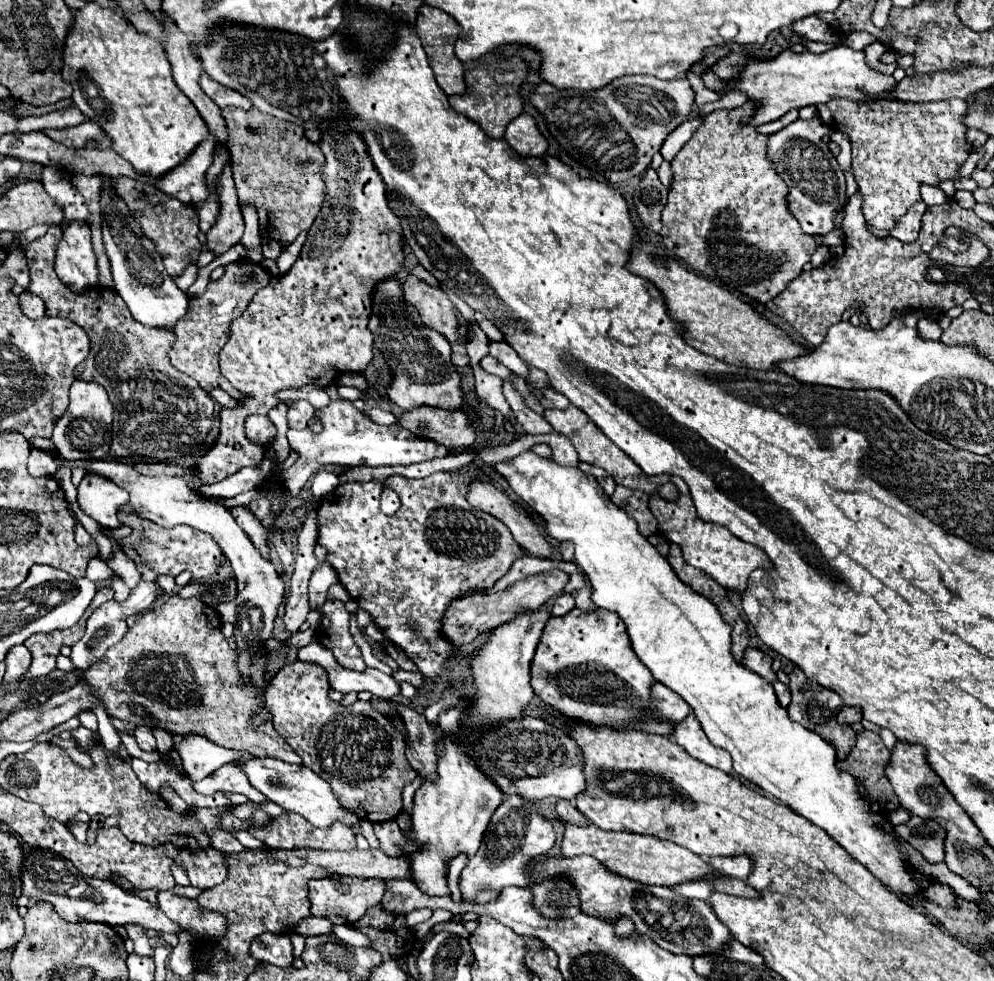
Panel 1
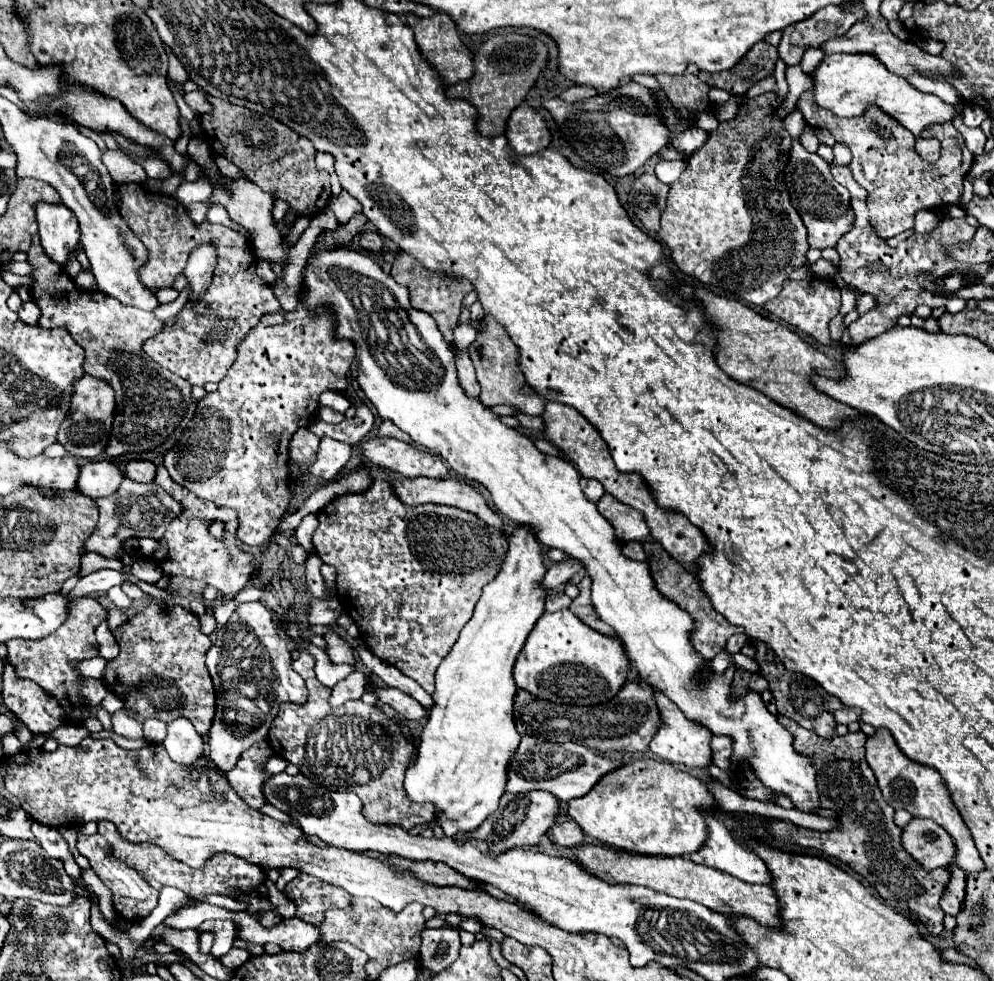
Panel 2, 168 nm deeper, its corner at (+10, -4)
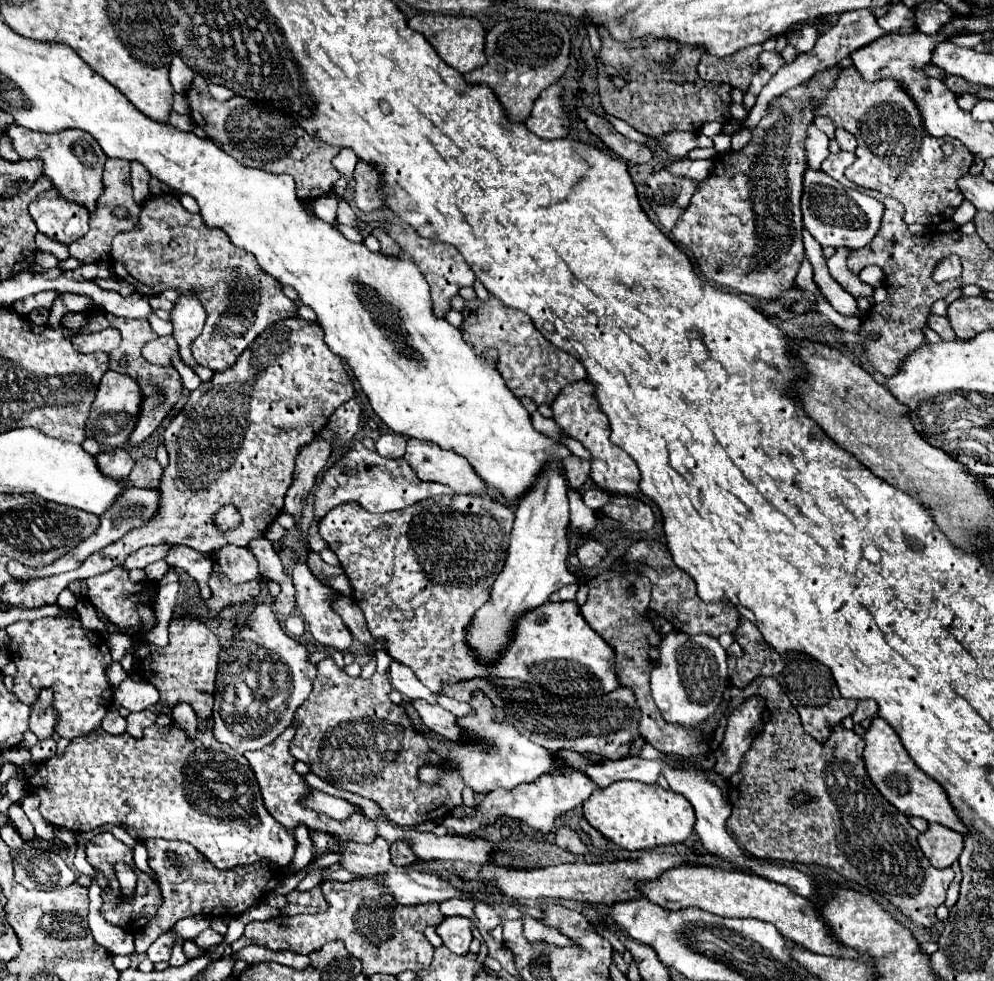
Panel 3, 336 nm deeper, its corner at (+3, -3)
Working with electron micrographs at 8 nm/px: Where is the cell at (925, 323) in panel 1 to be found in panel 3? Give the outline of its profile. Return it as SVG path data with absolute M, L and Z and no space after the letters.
M930 315L928 319L928 327L934 329L942 339L954 339L954 331L950 327L950 323L946 321L946 317L938 317L938 315Z

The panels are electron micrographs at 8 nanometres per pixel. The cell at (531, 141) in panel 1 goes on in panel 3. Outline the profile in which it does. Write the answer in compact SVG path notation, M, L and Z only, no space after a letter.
M560 85L544 89L534 101L534 109L526 119L526 129L540 139L562 139L568 135L568 117L560 107Z

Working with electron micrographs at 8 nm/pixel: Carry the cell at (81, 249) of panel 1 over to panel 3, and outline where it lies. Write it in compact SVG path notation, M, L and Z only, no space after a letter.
M56 189L40 193L30 203L30 215L40 233L64 245L74 243L88 231L88 211L78 203L62 199Z

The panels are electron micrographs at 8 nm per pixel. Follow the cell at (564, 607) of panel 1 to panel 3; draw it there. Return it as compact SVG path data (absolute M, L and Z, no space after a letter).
M576 583L566 585L566 587L558 589L554 595L550 595L550 601L574 601L576 599L576 591L578 591Z

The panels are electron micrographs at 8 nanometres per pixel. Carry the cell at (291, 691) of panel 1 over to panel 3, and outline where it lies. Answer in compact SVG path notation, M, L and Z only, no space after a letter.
M378 651L376 673L370 679L360 679L346 675L344 669L340 669L330 657L322 659L316 665L318 675L314 679L314 691L310 693L308 701L302 707L298 707L298 715L294 715L296 735L290 741L290 753L298 761L310 765L310 771L326 783L374 801L388 815L390 821L398 825L416 827L426 821L436 821L438 817L448 815L454 807L458 807L462 803L464 783L456 773L446 773L442 787L430 787L418 779L418 767L432 761L434 755L426 745L424 737L414 731L404 709L400 705L394 705L388 697L392 689L392 683L388 679L390 663L390 655L386 651Z

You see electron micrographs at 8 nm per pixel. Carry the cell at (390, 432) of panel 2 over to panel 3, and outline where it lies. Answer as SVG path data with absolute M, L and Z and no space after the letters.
M386 433L376 441L376 451L384 457L402 457L406 447L406 437L396 433Z

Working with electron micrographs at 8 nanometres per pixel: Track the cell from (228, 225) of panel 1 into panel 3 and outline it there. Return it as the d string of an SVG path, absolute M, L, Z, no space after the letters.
M186 291L178 297L170 315L172 315L172 325L174 325L172 335L180 345L182 359L186 359L186 364L197 373L203 382L209 381L213 377L213 371L194 363L190 355L190 343L200 335L206 323L206 309L202 307L202 301L192 291Z

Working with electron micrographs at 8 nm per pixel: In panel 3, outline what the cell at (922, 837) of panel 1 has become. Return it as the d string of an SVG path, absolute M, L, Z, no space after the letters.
M932 823L924 833L918 835L918 845L934 867L944 869L958 861L964 847L964 837L944 825Z

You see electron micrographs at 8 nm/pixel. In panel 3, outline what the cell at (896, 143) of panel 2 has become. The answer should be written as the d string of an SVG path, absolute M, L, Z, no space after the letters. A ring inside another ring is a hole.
M848 67L840 71L836 85L832 91L828 91L828 97L814 109L816 117L830 117L834 121L836 129L846 129L852 133L858 141L856 147L856 161L846 169L846 177L854 181L860 187L880 191L888 197L898 199L906 213L904 213L904 223L920 223L920 225L930 225L942 219L950 219L950 215L962 205L964 195L958 191L958 179L968 173L974 155L966 149L966 145L958 139L936 139L926 133L926 129L920 123L920 113L916 105L910 101L910 97L902 91L900 83L894 79L882 79L876 83L868 83L860 77L860 73L854 67ZM950 143L954 145L954 153L950 157L942 157L942 145Z

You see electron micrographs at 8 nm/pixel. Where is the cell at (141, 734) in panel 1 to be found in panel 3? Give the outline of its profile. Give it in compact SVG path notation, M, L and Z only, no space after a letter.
M150 709L140 711L140 713L130 713L130 715L126 717L126 723L128 723L126 733L132 735L134 739L142 739L144 729L146 729L148 725L154 725L154 719L156 719L156 713L150 711Z

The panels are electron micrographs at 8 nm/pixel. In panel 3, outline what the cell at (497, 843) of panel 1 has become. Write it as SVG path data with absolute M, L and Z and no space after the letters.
M566 769L564 775L554 775L554 773L548 773L548 775L540 775L536 781L532 783L526 783L526 785L518 785L514 791L490 791L478 805L476 805L476 815L474 817L466 817L466 819L456 819L456 817L448 817L444 819L444 825L448 829L454 829L456 833L472 833L472 831L480 831L488 825L494 825L498 823L500 819L516 819L520 823L526 823L530 825L534 831L540 831L540 833L550 833L554 829L554 821L572 811L576 805L584 803L590 793L598 789L590 779L586 779L584 773L580 771L572 771L572 769Z

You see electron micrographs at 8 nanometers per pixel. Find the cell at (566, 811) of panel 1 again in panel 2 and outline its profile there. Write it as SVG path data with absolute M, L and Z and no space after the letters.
M559 822L547 832L547 836L559 846L579 846L585 840L583 830L575 822Z

